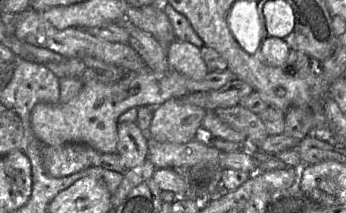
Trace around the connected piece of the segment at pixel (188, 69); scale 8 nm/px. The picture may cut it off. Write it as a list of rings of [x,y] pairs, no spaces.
[[[174,40],[166,47],[169,67],[193,80],[202,80],[209,73],[200,48],[188,42]]]

